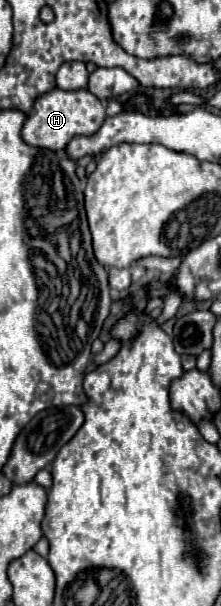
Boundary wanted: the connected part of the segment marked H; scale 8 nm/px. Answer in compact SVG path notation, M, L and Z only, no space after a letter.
M52 89L50 93L36 99L34 113L26 119L22 127L22 139L34 147L64 151L66 145L72 141L72 137L96 133L102 127L104 119L106 119L104 103L98 97L94 97L88 89L80 89L80 91Z

